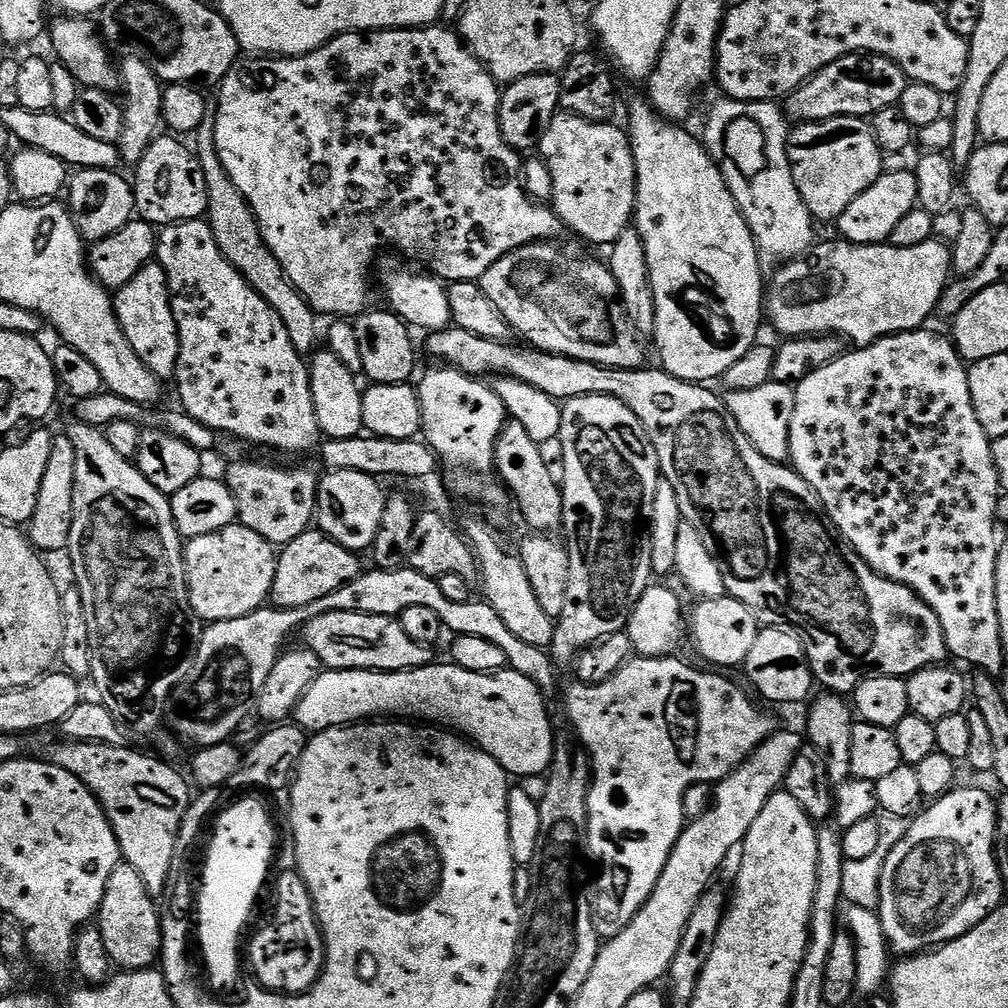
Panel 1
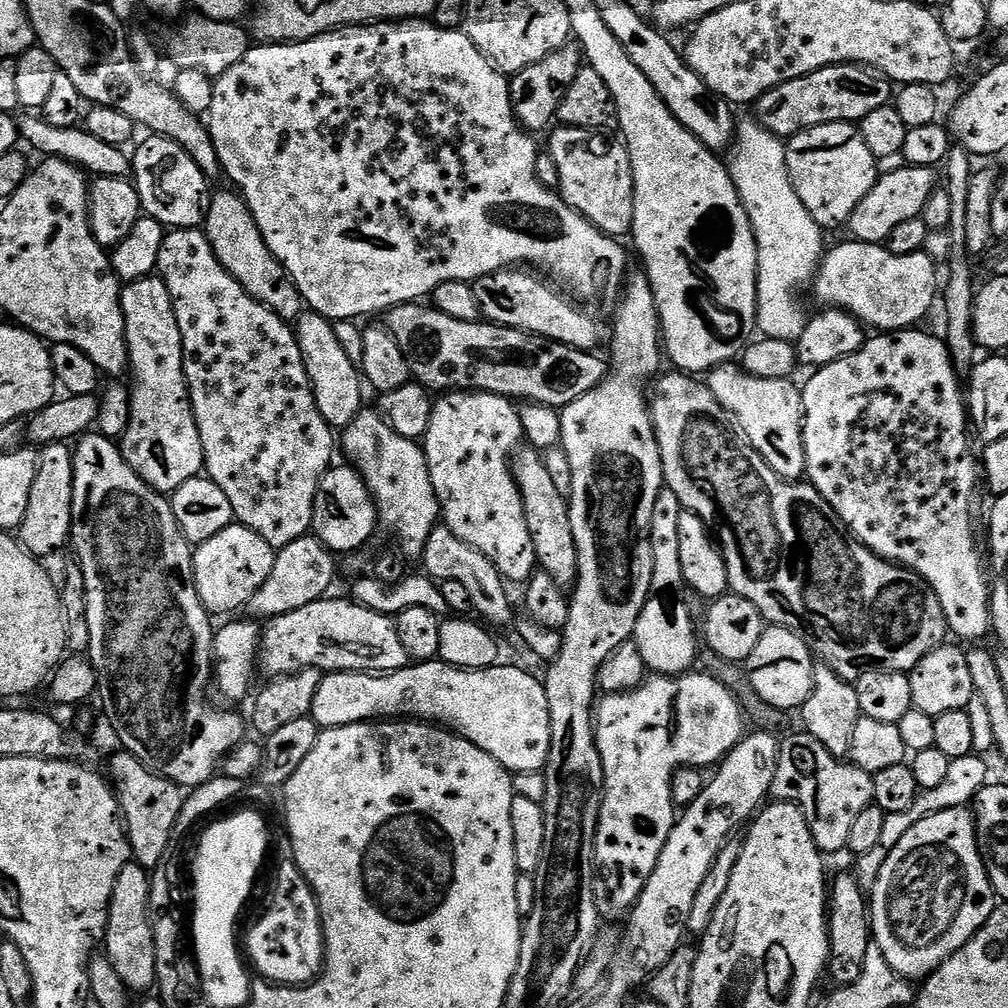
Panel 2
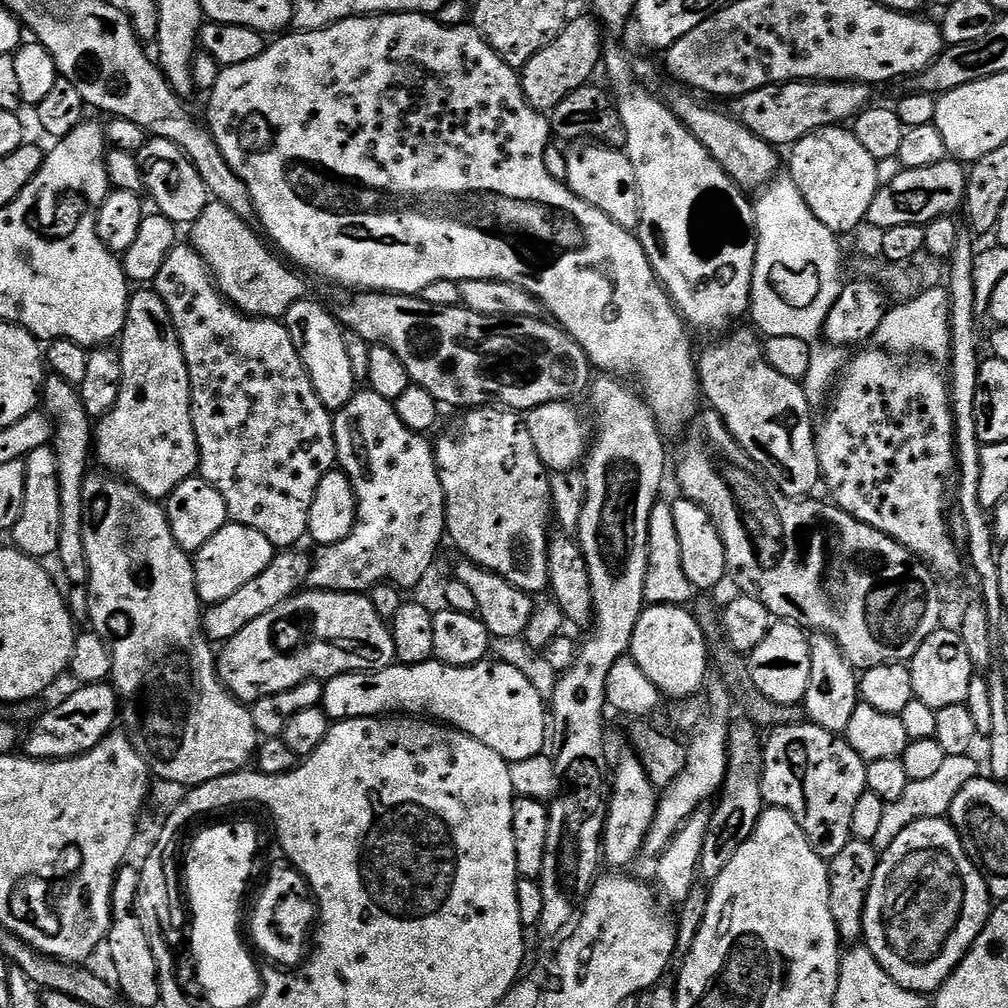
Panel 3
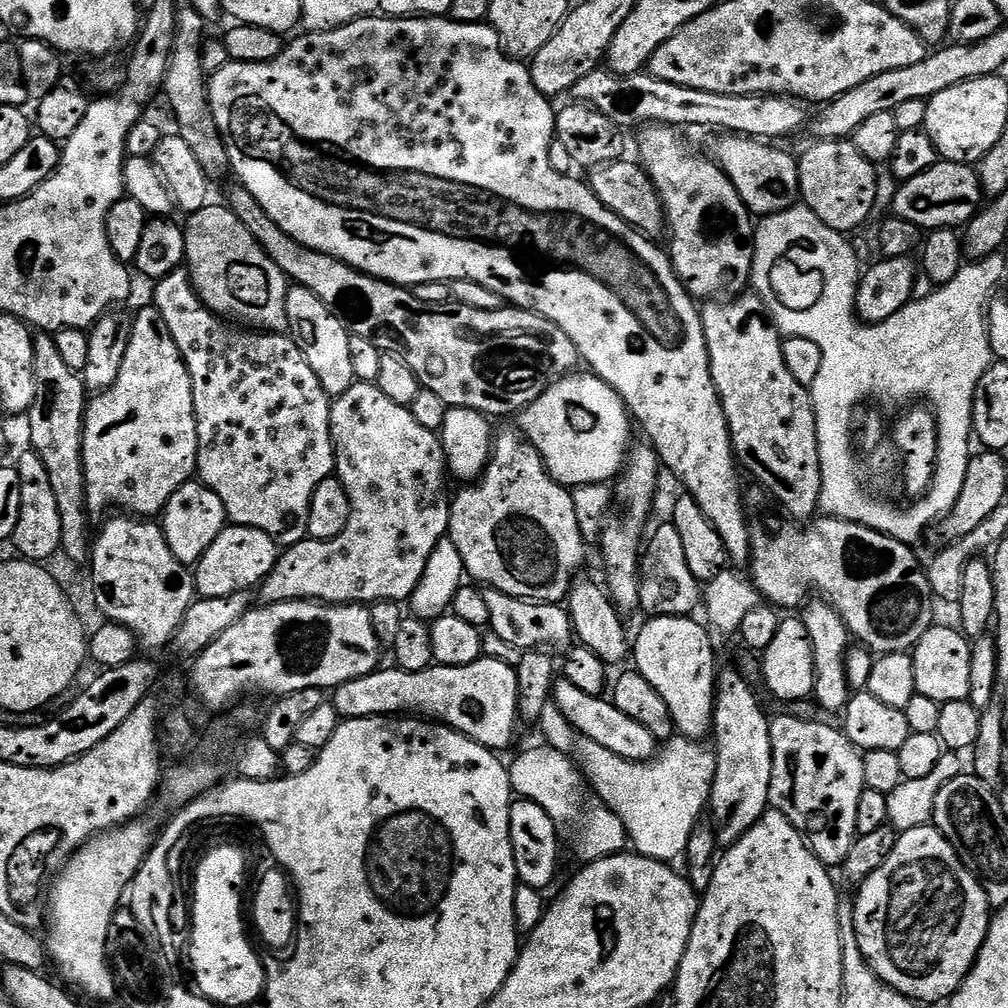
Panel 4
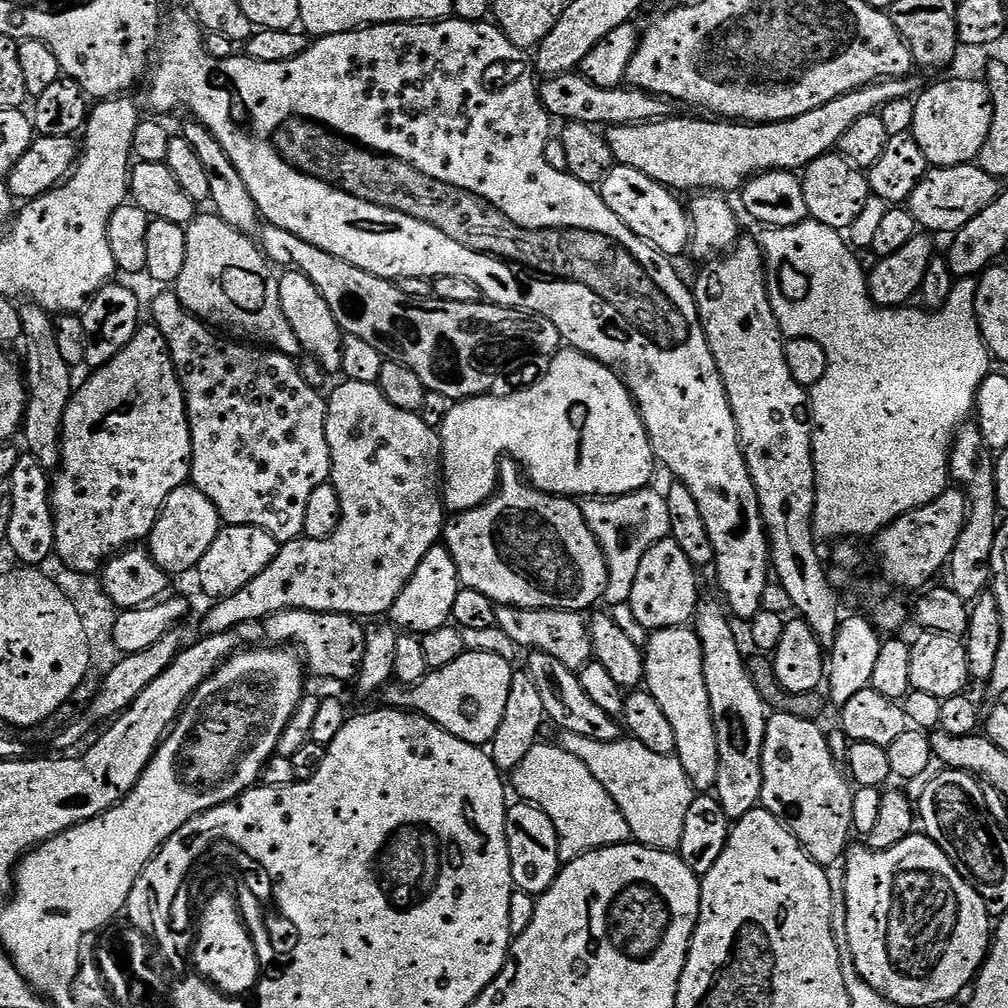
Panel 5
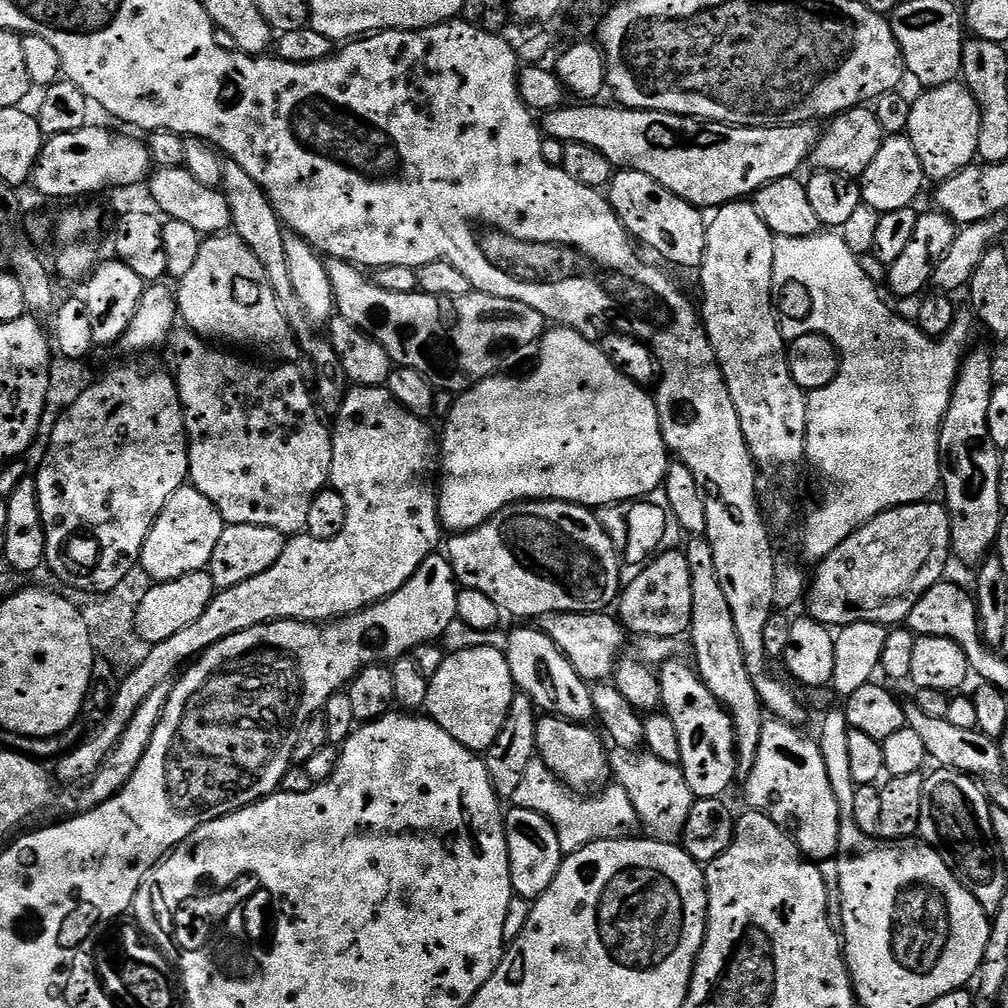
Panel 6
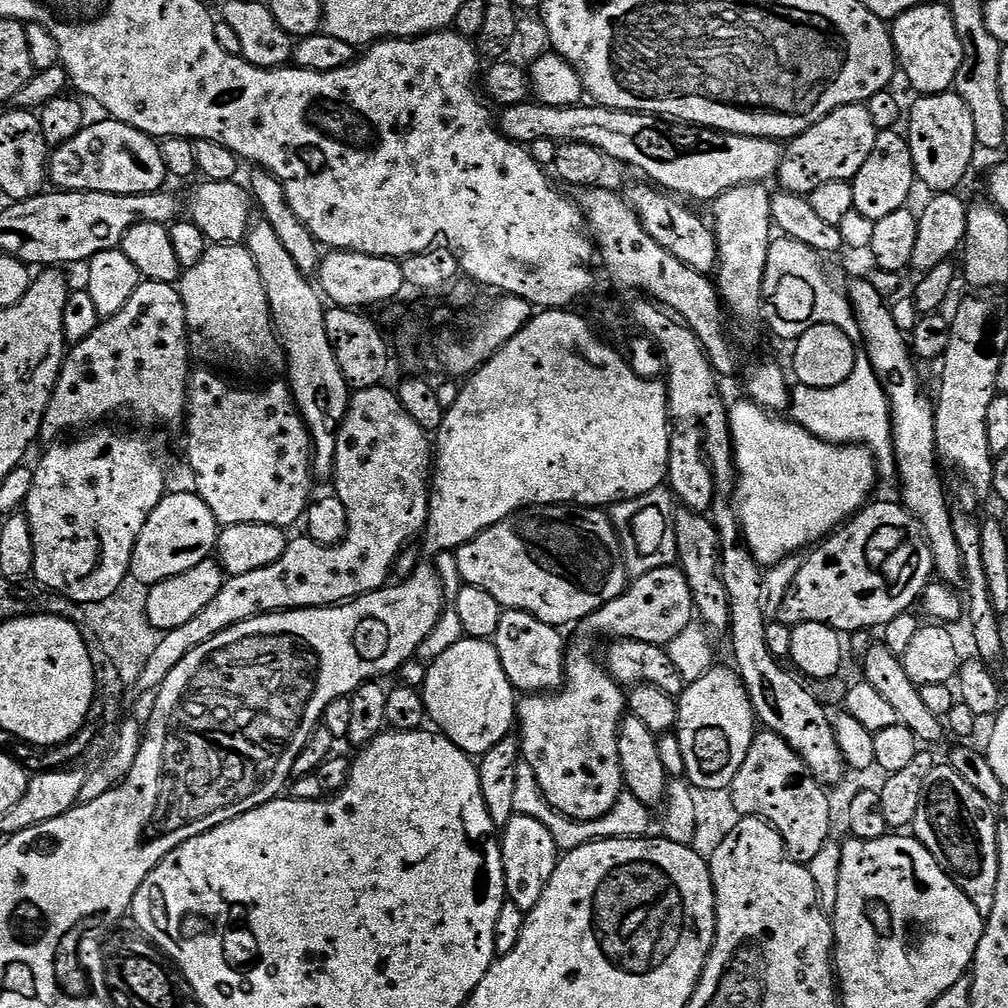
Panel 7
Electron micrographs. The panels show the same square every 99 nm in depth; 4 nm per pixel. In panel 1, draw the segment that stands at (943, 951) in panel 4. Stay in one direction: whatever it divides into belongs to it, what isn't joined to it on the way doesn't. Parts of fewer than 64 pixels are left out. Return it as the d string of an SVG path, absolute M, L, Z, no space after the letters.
M953 787L952 791L945 792L942 796L937 796L921 811L920 815L915 817L910 826L909 832L896 846L891 850L889 857L886 858L884 869L881 872L880 880L880 921L884 937L888 939L891 951L893 953L901 952L901 957L907 958L915 956L925 950L931 950L941 944L948 944L952 940L964 936L974 926L978 926L985 920L995 908L1001 907L1000 900L1006 892L1006 886L1002 882L1000 873L1000 863L996 861L996 826L998 823L998 804L984 788L960 788Z

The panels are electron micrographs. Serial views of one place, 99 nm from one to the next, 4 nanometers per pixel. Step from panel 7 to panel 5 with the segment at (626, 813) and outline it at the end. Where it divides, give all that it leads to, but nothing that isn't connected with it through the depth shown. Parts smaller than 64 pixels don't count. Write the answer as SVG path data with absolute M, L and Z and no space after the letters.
M538 742L518 762L518 766L510 773L510 788L517 792L519 799L526 804L533 804L535 808L541 808L550 822L554 822L554 830L560 839L560 855L565 861L578 858L587 852L593 852L599 848L609 848L615 844L627 844L633 839L630 826L623 817L622 810L616 804L614 798L607 792L602 782L594 778L589 767L581 758L576 758L574 754L568 753L559 743L544 744Z

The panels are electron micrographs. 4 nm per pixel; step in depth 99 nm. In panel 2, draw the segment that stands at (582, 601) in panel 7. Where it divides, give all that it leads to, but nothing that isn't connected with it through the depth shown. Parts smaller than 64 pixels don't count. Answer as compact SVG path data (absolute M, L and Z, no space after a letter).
M449 390L443 393L439 399L432 405L432 417L430 418L429 428L422 437L422 447L430 470L430 482L434 482L436 497L442 509L443 527L454 530L454 534L458 534L458 538L462 538L462 542L470 542L470 546L474 546L474 550L482 550L482 554L486 554L486 558L490 558L490 562L496 564L496 568L505 581L511 582L513 580L514 583L523 585L532 577L532 573L537 571L538 565L536 563L534 542L530 538L530 526L526 524L526 510L522 506L522 494L516 484L515 477L512 476L512 465L510 463L516 449L521 447L526 436L524 423L520 417L520 408L509 397L499 396L493 392Z

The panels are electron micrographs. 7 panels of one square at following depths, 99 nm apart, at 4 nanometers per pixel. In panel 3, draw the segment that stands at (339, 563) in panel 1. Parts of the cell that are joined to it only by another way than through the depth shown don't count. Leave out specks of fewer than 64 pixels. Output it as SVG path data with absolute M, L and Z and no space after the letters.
M300 550L277 551L270 566L266 566L266 570L258 574L258 578L246 582L242 590L230 594L230 598L211 605L204 612L204 631L207 632L209 640L227 642L230 638L234 638L234 634L239 634L244 627L250 626L254 618L262 618L262 614L270 614L270 610L285 604L290 597L297 595L308 584L308 575L312 573L313 557L296 551Z

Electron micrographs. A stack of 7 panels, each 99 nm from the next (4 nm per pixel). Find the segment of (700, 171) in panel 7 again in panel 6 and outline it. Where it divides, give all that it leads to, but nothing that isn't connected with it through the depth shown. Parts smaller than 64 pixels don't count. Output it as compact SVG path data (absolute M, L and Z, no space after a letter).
M572 102L543 113L543 135L549 140L560 140L564 145L582 142L582 146L594 146L594 150L598 150L598 154L606 154L608 161L617 169L650 174L650 178L662 182L666 190L701 210L715 210L722 204L731 204L733 200L751 197L770 182L796 176L799 168L811 157L818 139L815 123L783 124L777 128L738 128L734 124L720 124L717 120L698 120L695 116L675 116L669 112L647 112L623 106L603 108L602 105L600 102Z

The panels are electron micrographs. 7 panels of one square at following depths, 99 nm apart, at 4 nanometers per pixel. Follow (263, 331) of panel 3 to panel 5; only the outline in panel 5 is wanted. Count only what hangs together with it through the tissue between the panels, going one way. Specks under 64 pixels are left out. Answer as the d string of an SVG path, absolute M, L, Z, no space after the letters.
M160 290L160 293L153 298L150 320L164 335L164 341L170 350L170 358L174 362L180 385L184 391L184 401L188 407L188 425L192 435L192 470L190 473L192 487L202 490L202 494L206 494L206 498L210 498L210 502L214 502L214 506L220 511L220 519L225 525L245 524L251 528L261 528L271 534L277 542L287 542L303 537L306 505L310 503L310 494L314 494L314 490L318 490L318 486L329 483L332 474L332 451L326 442L328 406L325 397L323 395L320 397L308 385L307 378L300 373L300 368L296 365L297 361L293 357L283 356L280 352L271 351L264 346L249 346L239 339L229 338L227 335L213 330L203 320L184 309L182 302L176 297L175 291Z

